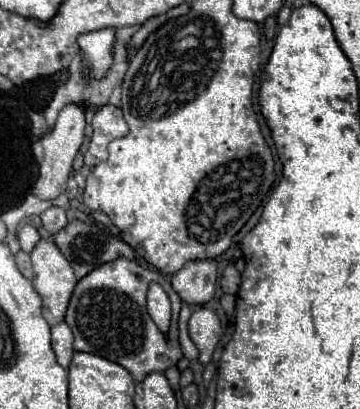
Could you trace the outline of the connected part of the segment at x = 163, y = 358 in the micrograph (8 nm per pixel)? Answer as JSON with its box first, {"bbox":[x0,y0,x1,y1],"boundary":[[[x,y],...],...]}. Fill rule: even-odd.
{"bbox":[66,258,182,382],"boundary":[[[118,258],[110,264],[94,268],[94,272],[84,276],[76,284],[66,312],[66,324],[72,328],[76,338],[74,350],[98,354],[106,360],[122,364],[136,382],[142,382],[150,372],[164,372],[166,368],[176,366],[182,358],[182,350],[178,344],[180,304],[180,296],[174,292],[172,284],[160,272],[142,268],[134,260]],[[152,280],[162,284],[172,302],[172,320],[168,334],[158,330],[158,326],[146,310],[146,290]]]}

